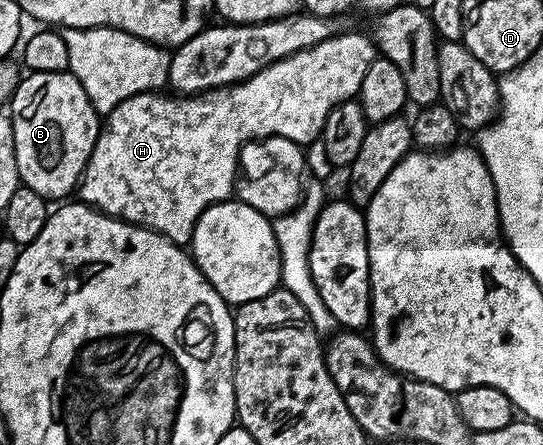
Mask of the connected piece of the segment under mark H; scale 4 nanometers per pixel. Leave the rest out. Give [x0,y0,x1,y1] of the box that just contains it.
[77,32,377,246]

